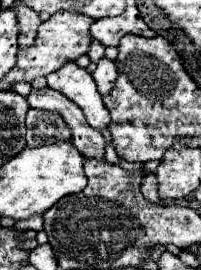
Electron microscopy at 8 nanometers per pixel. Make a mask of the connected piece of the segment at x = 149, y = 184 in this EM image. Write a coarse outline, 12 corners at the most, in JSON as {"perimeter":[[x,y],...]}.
{"perimeter":[[155,174],[143,176],[141,192],[151,204],[169,206],[173,200],[161,200],[155,186]]}

